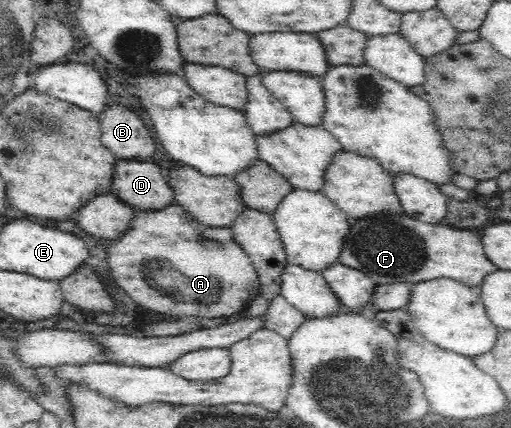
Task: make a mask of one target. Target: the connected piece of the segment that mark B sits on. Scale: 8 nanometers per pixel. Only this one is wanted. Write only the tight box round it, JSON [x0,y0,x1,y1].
[97,102,155,162]

